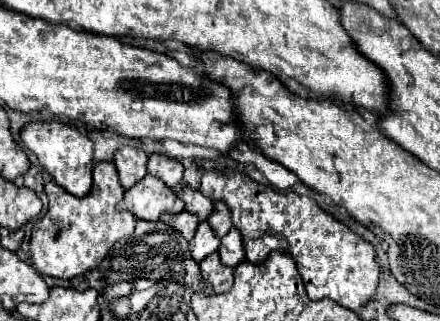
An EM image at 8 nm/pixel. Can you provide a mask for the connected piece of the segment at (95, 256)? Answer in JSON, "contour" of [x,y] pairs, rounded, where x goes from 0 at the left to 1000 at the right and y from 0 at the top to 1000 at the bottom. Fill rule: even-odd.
{"contour":[[[259,505],[214,511],[214,573],[205,604],[195,604],[191,617],[155,604],[127,567],[109,567],[100,579],[100,598],[109,611],[109,654],[77,698],[68,741],[73,816],[91,854],[127,860],[141,872],[195,854],[227,829],[227,816],[273,741],[305,729],[305,667],[264,654],[264,636],[282,611],[282,586],[273,573]]]}

